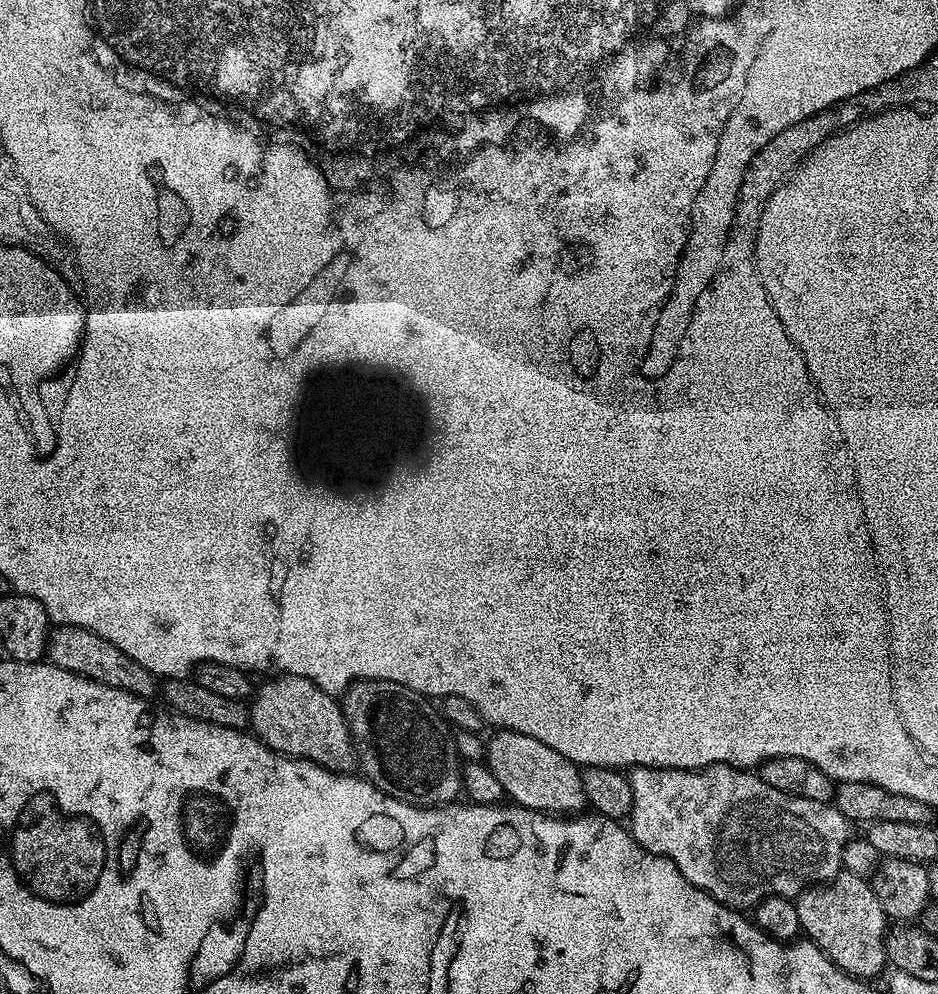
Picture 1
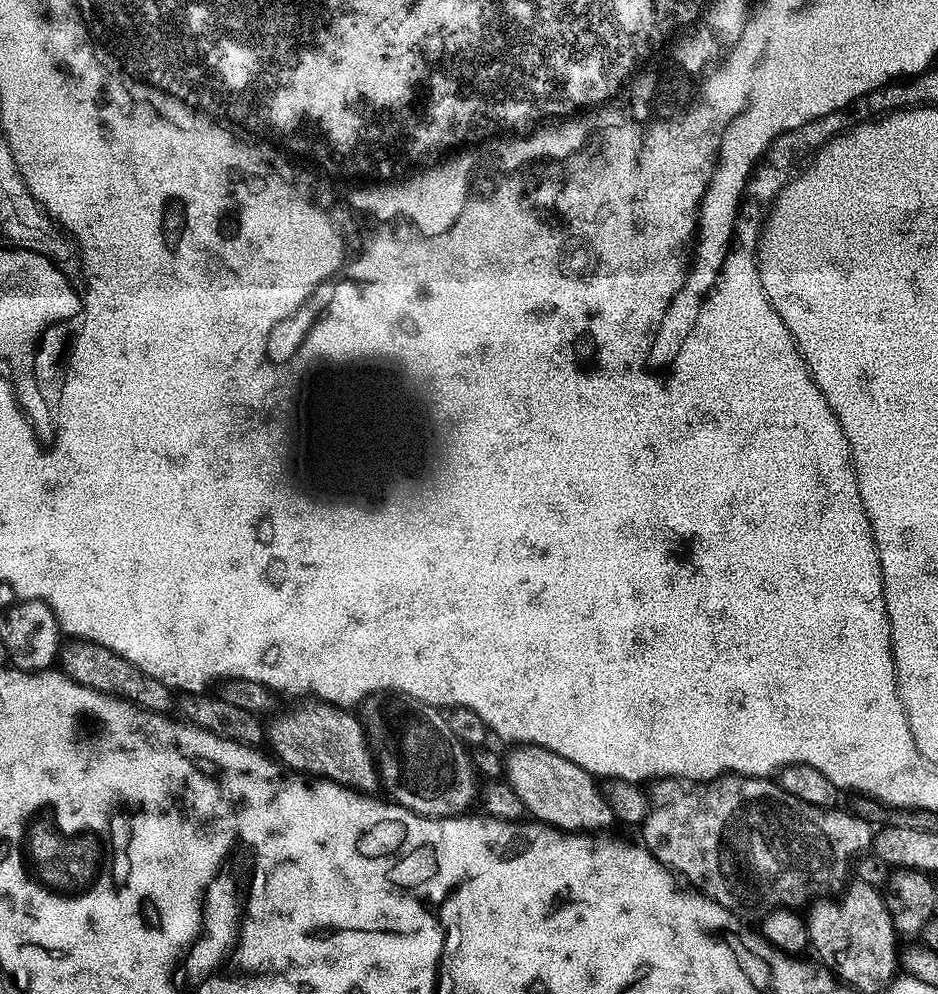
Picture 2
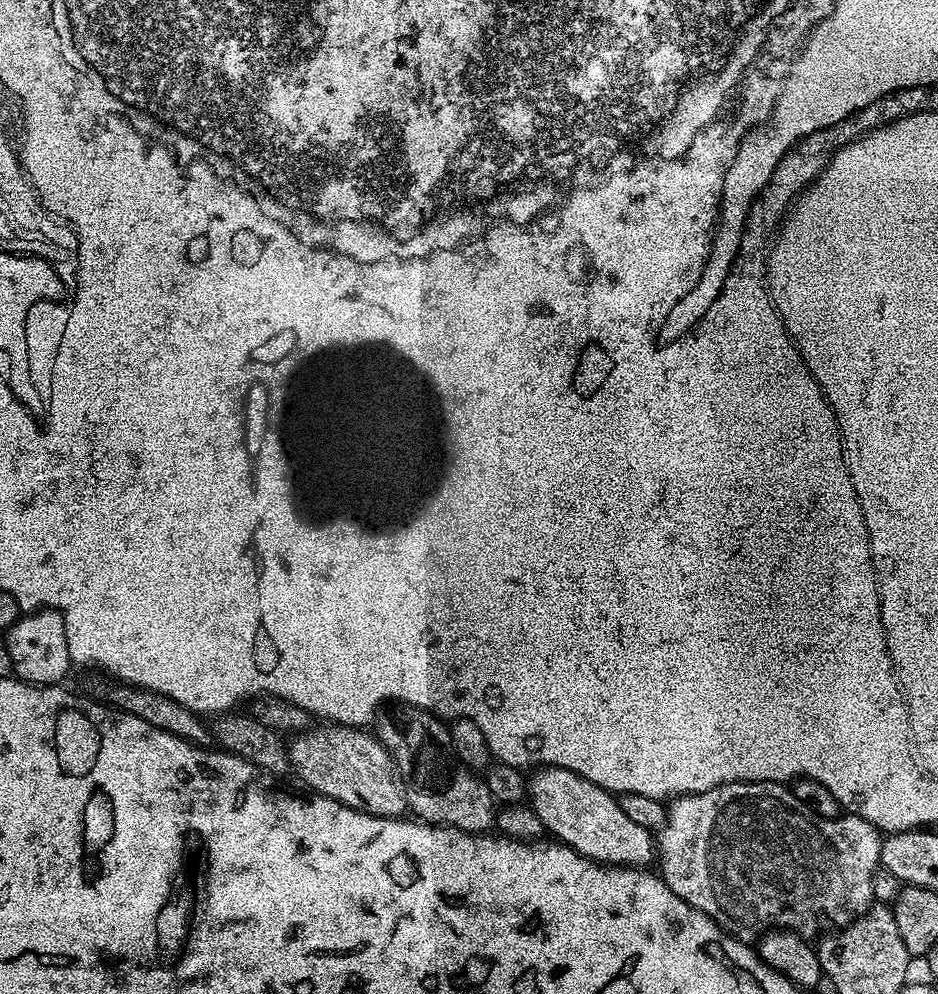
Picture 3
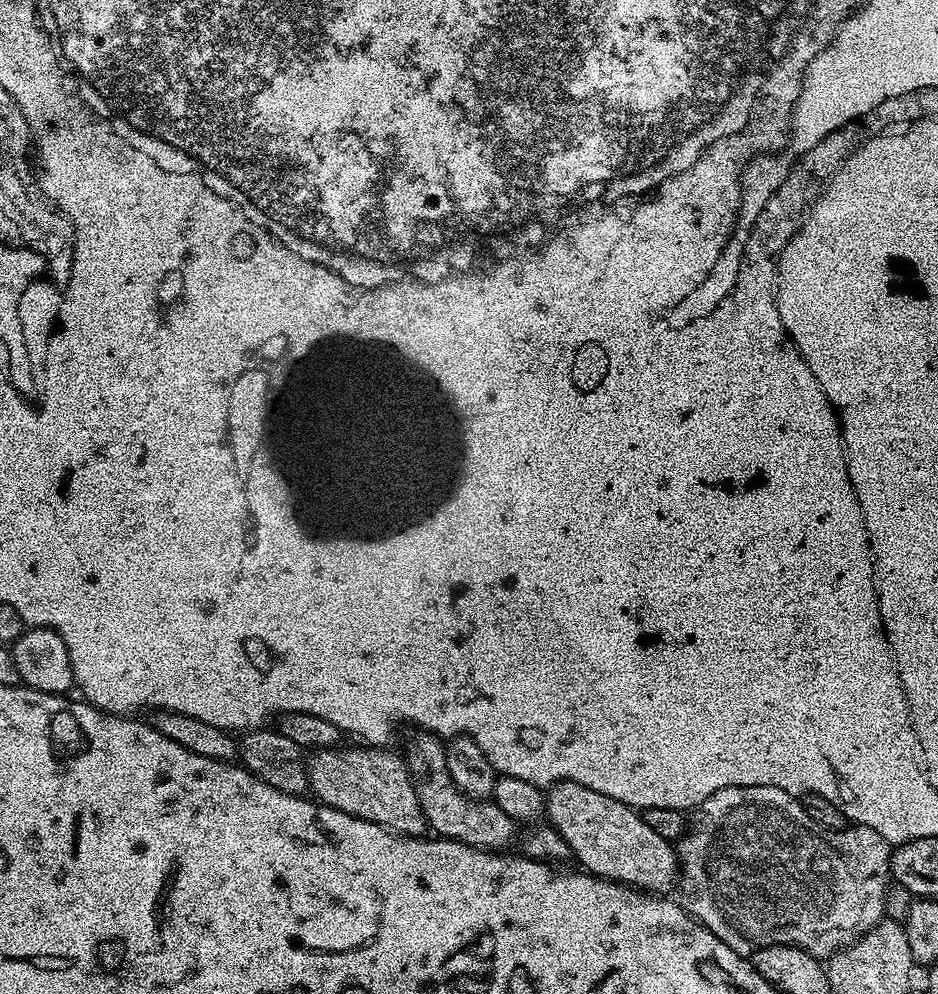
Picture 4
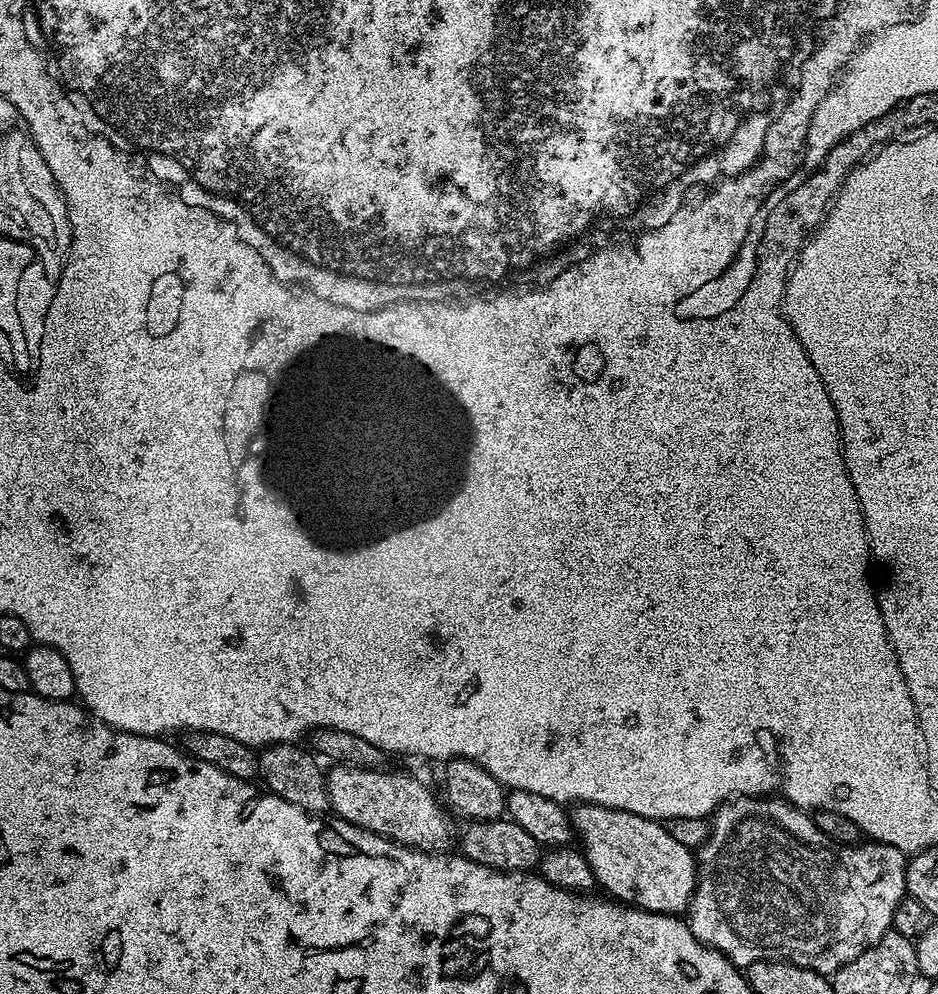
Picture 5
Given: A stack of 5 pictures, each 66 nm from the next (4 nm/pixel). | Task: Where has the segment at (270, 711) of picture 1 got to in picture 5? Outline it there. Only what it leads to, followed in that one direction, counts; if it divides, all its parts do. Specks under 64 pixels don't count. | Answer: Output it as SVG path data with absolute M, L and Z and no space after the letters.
M345 766L333 769L327 773L328 803L339 819L349 820L354 826L420 852L443 853L451 840L453 843L454 832L452 836L445 805L436 801L435 794L422 781L404 772Z

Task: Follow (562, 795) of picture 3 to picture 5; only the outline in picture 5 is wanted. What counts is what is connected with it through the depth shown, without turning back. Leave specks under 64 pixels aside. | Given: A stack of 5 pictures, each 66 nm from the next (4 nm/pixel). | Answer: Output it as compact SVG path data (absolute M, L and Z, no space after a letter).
M577 803L570 812L572 826L578 840L581 840L584 857L590 862L590 870L596 878L597 885L605 888L611 899L631 904L647 912L657 912L667 916L687 913L696 889L697 857L693 849L682 846L674 834L670 834L661 821L651 820L626 810L614 810L597 804Z

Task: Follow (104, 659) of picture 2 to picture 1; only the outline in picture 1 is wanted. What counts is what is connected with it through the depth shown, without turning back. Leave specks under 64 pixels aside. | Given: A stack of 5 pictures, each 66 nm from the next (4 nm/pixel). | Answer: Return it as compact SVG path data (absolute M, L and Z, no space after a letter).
M56 626L51 629L46 649L47 663L58 666L67 672L90 678L99 684L111 688L121 688L135 696L152 698L157 695L158 680L151 672L147 672L134 658L130 658L122 650L118 650L116 642L106 642L102 638L83 628Z

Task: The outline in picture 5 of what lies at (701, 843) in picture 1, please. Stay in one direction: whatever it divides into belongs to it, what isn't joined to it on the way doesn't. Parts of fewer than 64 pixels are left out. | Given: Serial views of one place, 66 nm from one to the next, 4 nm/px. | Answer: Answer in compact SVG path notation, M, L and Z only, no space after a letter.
M738 796L723 804L716 809L714 815L710 820L710 827L708 829L708 837L706 842L701 845L698 849L698 867L696 870L696 889L692 895L692 903L688 905L688 910L686 913L686 923L688 929L697 936L703 944L707 944L710 948L715 948L717 952L723 954L731 964L735 964L737 968L741 970L746 970L754 962L759 960L784 960L787 964L797 964L803 968L809 968L814 970L818 974L822 974L826 977L831 977L832 973L837 972L842 966L846 966L846 962L854 962L854 958L858 958L858 954L862 954L870 946L874 946L880 941L886 933L892 928L892 919L894 914L898 911L899 906L906 899L906 893L908 887L906 886L906 870L908 869L909 857L902 850L898 850L894 846L889 844L877 844L875 842L865 842L857 843L855 846L850 844L837 844L835 841L831 840L826 834L822 832L815 824L813 817L809 815L807 811L803 808L798 808L794 804L789 804L787 800L783 798L773 798L772 796Z

